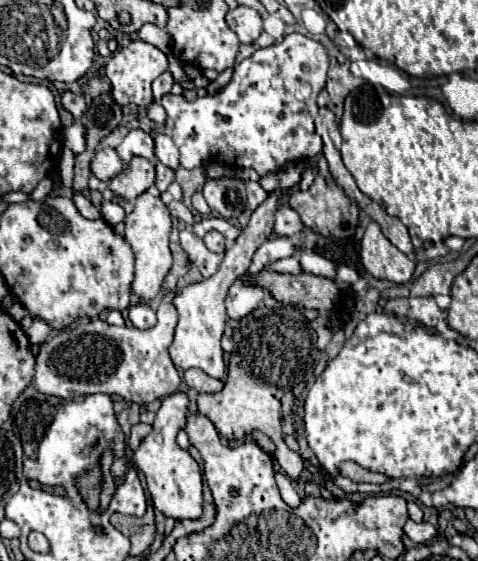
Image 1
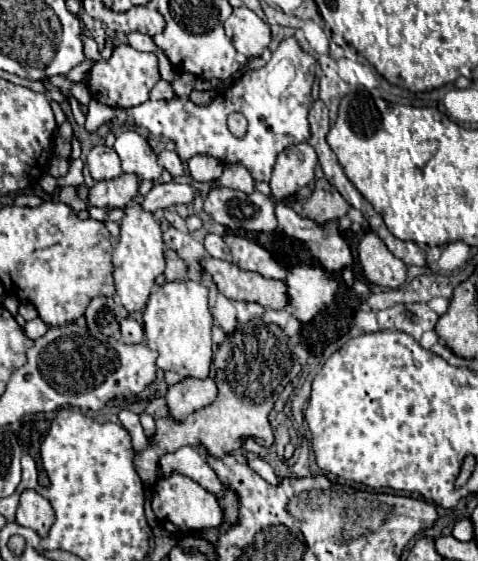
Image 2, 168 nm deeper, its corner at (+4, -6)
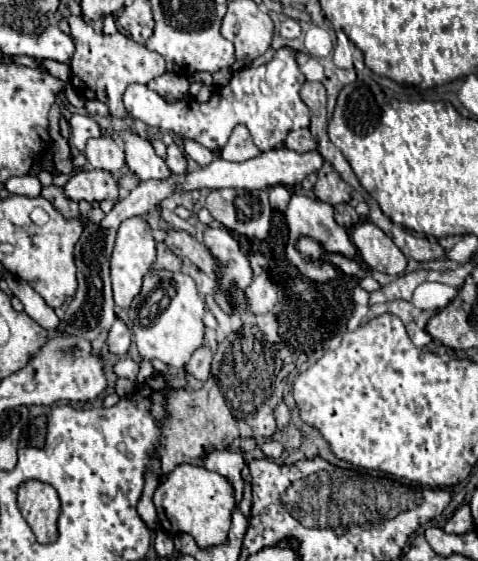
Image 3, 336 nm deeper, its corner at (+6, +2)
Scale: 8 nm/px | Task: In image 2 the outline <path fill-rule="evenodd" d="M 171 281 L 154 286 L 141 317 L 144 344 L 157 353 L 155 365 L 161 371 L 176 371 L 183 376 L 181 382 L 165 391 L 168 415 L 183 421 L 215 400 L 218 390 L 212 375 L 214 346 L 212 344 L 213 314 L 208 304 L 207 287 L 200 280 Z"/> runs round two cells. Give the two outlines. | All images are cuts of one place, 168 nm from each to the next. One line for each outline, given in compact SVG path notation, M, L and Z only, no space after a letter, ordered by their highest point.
M200 280L171 281L154 286L141 317L144 344L157 353L155 365L161 371L176 371L183 378L206 379L212 375L214 346L212 344L213 314L208 304L207 287Z
M213 375L206 379L185 377L181 382L168 387L165 391L168 415L176 421L183 421L203 407L207 407L215 400L218 390Z

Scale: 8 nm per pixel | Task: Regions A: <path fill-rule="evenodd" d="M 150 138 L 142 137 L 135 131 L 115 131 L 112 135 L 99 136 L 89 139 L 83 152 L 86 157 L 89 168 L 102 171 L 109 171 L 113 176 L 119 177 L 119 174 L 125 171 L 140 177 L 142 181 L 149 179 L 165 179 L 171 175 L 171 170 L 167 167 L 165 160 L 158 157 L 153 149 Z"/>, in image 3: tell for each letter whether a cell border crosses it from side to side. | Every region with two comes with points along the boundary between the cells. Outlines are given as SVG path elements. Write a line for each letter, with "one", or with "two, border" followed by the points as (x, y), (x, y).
A: two, border (111, 135), (123, 151), (126, 168)

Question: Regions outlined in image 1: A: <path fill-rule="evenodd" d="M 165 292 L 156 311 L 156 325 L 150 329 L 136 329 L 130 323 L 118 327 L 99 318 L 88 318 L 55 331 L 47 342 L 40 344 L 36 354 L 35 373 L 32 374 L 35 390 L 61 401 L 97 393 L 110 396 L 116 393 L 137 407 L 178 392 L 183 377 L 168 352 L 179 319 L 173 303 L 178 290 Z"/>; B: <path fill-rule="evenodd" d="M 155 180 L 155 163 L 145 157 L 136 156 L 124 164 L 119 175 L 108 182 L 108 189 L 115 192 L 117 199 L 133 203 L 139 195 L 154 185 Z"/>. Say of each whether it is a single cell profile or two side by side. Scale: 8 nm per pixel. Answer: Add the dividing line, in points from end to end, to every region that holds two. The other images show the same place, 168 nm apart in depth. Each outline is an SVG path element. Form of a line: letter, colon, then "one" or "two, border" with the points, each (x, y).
A: one
B: one

